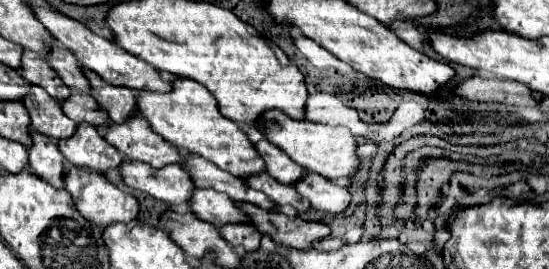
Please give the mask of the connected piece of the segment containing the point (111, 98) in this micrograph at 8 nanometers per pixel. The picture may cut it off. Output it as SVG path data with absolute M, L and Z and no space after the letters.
M88 71L86 77L90 79L90 85L92 85L92 97L108 111L108 115L114 123L126 121L126 117L132 117L132 113L140 113L138 101L136 101L136 91L110 85L92 71Z

